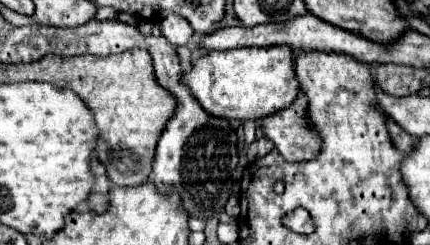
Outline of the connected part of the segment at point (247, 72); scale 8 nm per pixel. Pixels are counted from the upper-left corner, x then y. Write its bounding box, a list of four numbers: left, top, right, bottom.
[182,45,298,119]

